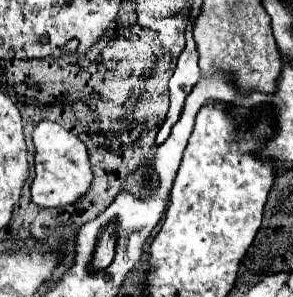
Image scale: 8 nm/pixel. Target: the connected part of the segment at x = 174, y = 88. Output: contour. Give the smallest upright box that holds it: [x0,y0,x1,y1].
[155,55,199,145]

